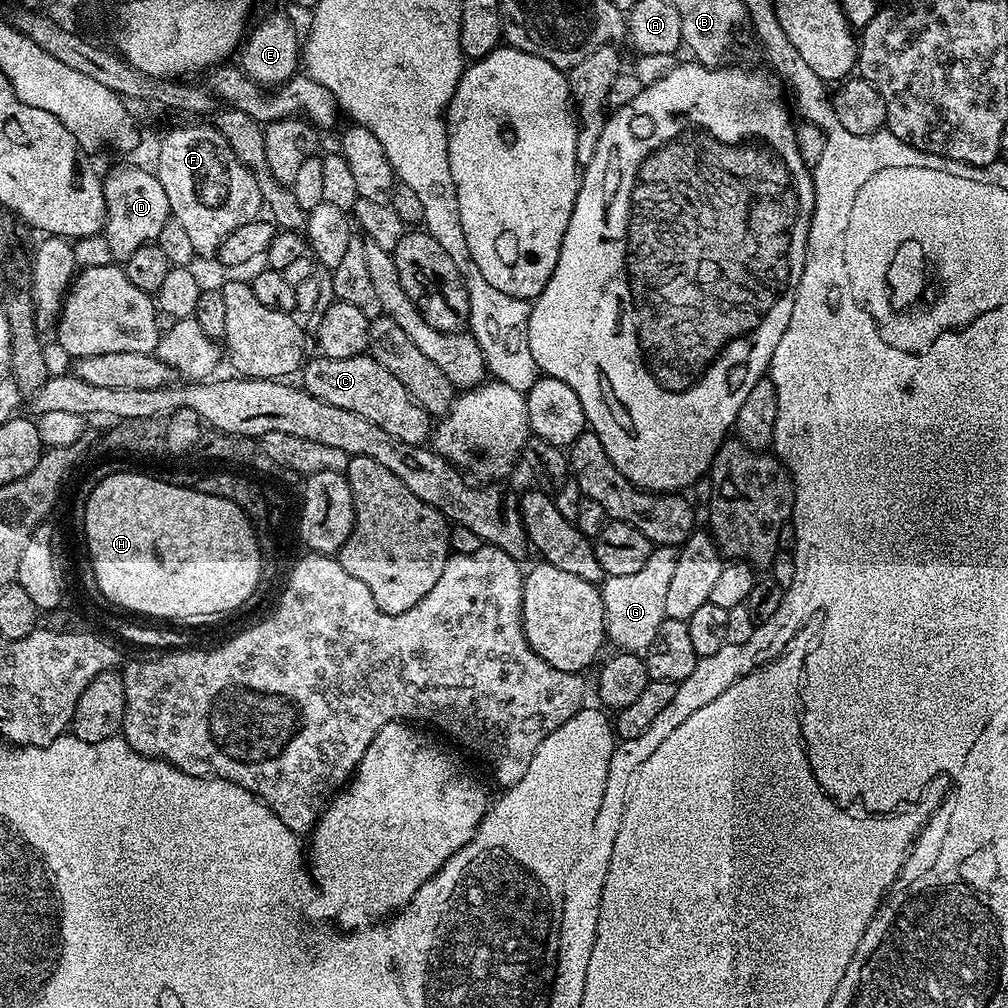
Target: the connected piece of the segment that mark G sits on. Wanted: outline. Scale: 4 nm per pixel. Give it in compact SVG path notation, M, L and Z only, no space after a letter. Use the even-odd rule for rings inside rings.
M653 547L650 558L646 558L646 566L642 566L642 570L638 570L635 574L618 574L617 576L607 577L599 585L602 606L604 607L604 634L609 645L617 644L615 647L619 651L637 654L643 654L650 646L650 641L653 640L654 633L658 631L658 626L666 618L666 594L670 587L674 569L678 567L679 557L679 547Z

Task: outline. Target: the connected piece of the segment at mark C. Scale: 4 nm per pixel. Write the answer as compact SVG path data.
M367 354L354 358L317 355L315 359L309 359L302 369L304 391L330 406L338 406L338 410L350 410L354 414L362 414L362 418L370 418L374 426L384 428L386 434L402 442L417 446L429 443L434 432L433 417L412 397L410 390L374 357Z

